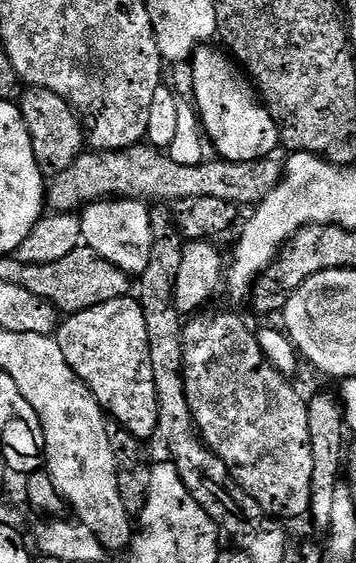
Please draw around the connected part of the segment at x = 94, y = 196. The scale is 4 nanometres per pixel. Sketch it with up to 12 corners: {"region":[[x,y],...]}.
{"region":[[149,142],[83,150],[46,205],[218,197],[253,209],[282,180],[278,157],[180,165]]}

